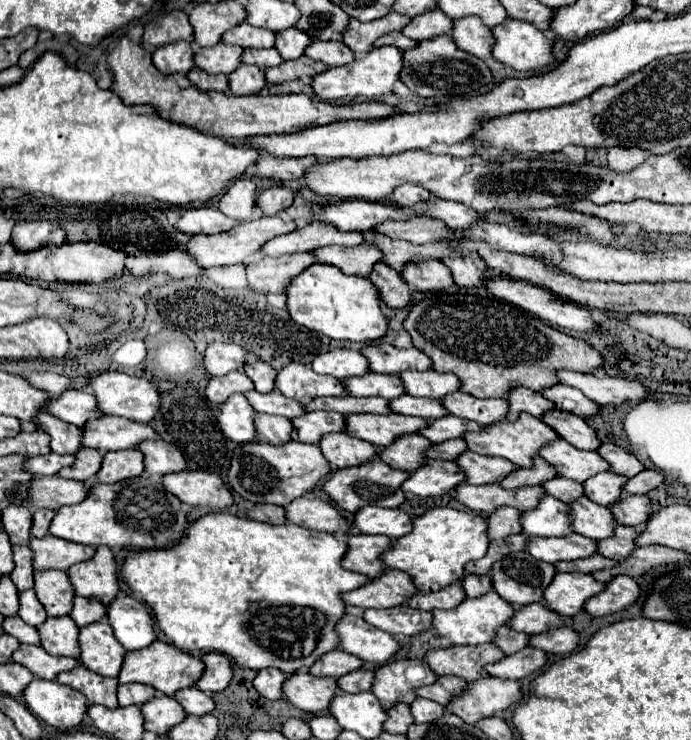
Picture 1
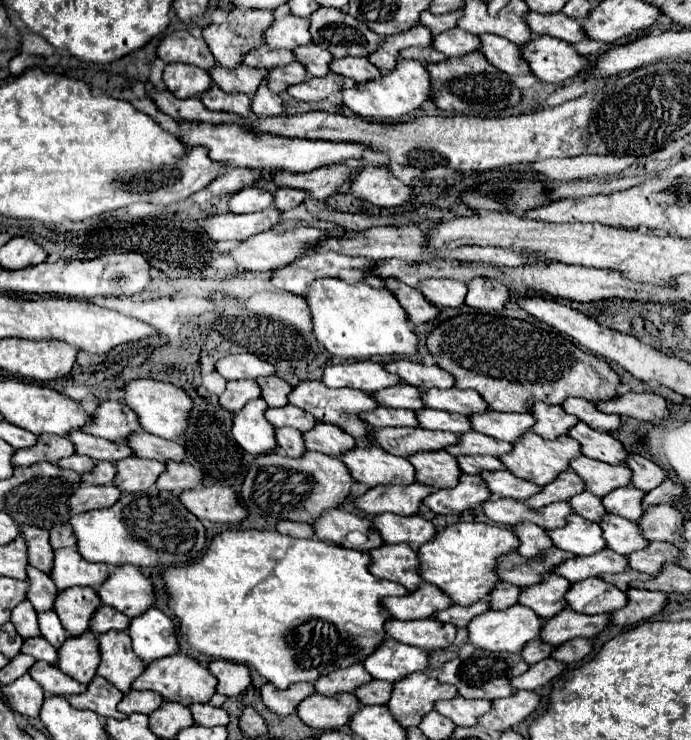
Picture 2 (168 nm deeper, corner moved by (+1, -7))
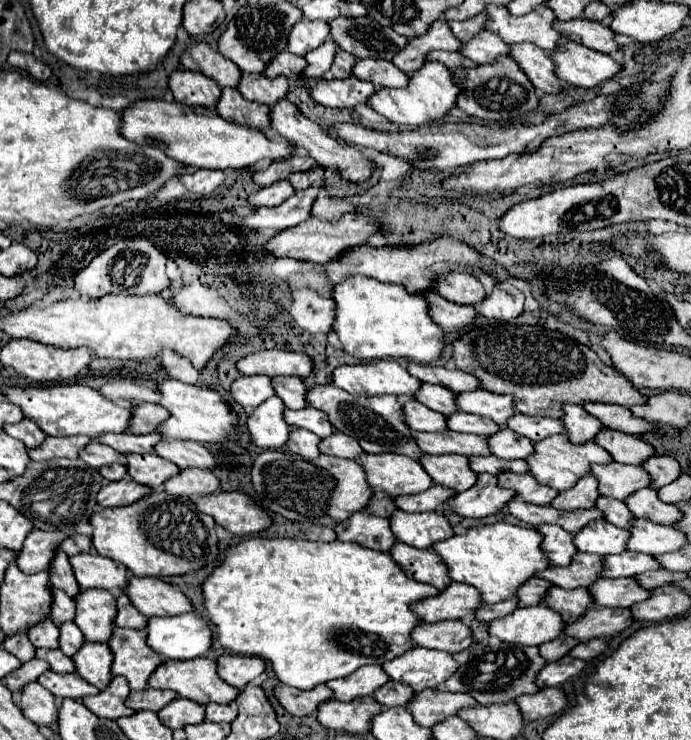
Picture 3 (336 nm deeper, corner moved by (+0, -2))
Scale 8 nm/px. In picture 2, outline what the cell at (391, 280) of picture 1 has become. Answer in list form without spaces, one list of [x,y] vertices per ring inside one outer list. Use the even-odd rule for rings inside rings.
[[[396,284],[392,288],[392,292],[398,298],[400,306],[406,310],[408,320],[412,324],[424,324],[438,316],[438,308],[434,308],[430,302],[426,302],[418,288],[412,288],[406,284]]]

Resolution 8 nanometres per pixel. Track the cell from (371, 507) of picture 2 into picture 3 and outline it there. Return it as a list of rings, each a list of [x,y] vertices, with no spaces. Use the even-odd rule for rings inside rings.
[[[433,485],[429,487],[427,491],[419,493],[419,495],[405,495],[405,497],[399,497],[399,499],[393,499],[399,505],[409,505],[409,509],[403,509],[403,511],[437,511],[441,505],[445,505],[451,497],[455,495],[455,491],[443,487],[443,485]]]

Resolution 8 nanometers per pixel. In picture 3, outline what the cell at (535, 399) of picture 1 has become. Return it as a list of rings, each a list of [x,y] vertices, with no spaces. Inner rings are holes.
[[[565,405],[563,411],[565,411],[565,417],[561,421],[567,427],[567,435],[571,443],[575,445],[593,441],[595,435],[605,429],[605,425],[593,415],[589,415],[581,405]]]

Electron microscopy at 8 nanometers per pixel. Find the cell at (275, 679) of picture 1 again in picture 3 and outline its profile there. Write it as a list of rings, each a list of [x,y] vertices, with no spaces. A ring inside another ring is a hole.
[[[279,685],[275,691],[279,703],[287,709],[287,713],[303,717],[317,711],[317,707],[329,699],[333,699],[333,691],[327,685],[319,685],[311,691],[301,691],[295,687]]]

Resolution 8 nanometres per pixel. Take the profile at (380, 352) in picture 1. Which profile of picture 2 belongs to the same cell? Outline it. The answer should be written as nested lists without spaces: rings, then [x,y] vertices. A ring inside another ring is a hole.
[[[394,360],[384,364],[386,372],[396,374],[402,382],[418,388],[452,388],[454,378],[438,366],[424,366],[410,360]]]

